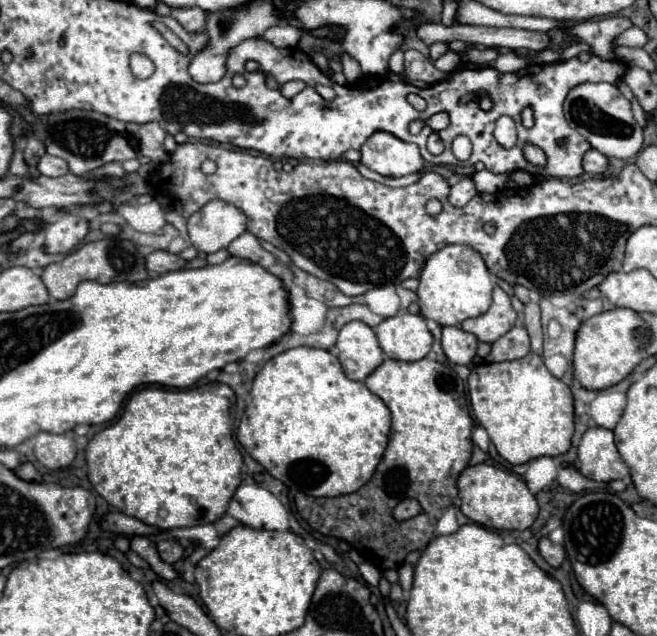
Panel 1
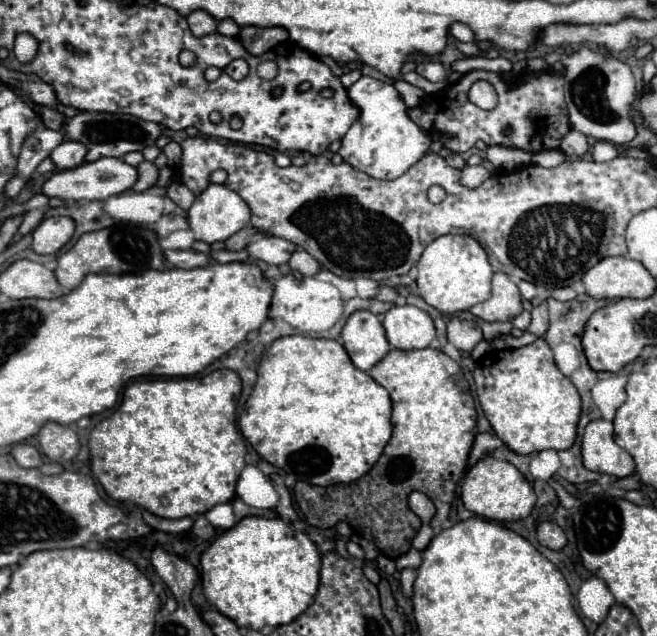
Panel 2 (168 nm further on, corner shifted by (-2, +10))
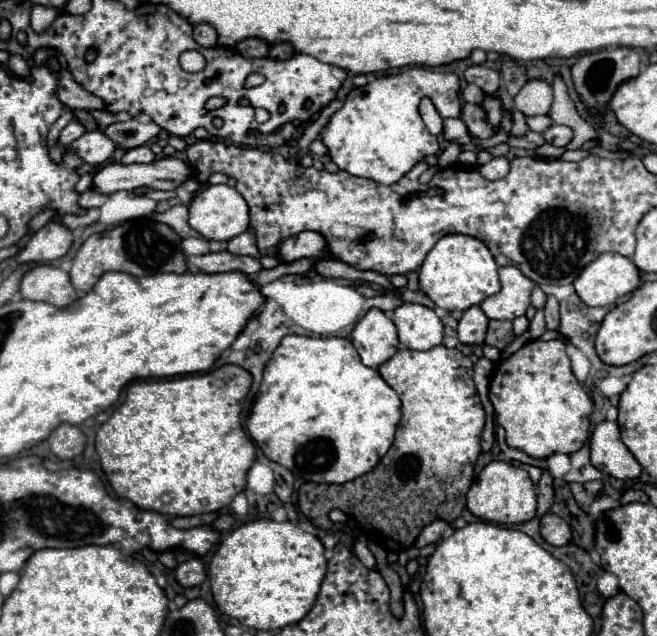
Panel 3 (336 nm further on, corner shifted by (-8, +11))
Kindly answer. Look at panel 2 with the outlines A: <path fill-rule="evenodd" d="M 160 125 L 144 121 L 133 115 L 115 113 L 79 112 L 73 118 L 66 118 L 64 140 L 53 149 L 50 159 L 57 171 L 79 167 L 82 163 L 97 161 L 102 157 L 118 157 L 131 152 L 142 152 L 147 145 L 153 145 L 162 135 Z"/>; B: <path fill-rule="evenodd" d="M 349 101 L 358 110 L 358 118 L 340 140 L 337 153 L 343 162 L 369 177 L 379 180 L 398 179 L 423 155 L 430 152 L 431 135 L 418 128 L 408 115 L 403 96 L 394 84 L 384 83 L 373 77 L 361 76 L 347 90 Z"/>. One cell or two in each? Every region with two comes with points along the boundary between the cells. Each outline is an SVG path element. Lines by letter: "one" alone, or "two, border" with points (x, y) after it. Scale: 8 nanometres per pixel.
A: two, border (64, 140), (81, 141), (87, 150), (86, 161)
B: one

